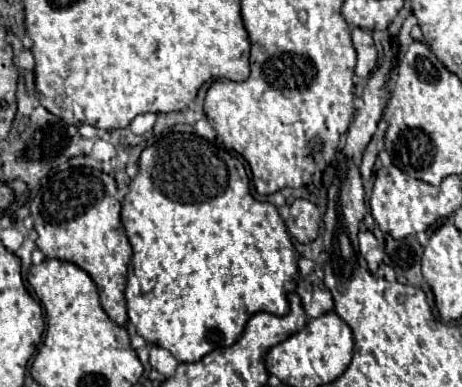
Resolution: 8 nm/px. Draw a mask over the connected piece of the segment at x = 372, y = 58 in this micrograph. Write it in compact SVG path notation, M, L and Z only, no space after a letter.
M356 27L352 31L352 43L354 43L354 49L358 53L356 75L358 77L368 77L378 63L378 51L376 51L376 45L372 41L372 31Z

